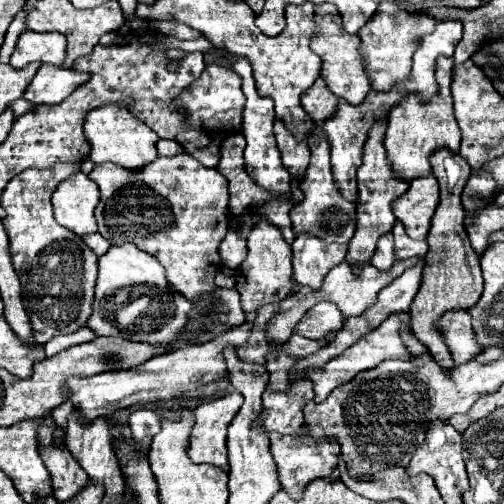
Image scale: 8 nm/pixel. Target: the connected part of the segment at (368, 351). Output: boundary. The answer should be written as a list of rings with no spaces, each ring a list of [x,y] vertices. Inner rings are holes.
[[[408,312],[390,314],[378,328],[374,328],[374,332],[370,332],[370,336],[362,336],[362,340],[358,340],[358,344],[352,344],[350,348],[346,348],[346,352],[342,352],[342,356],[336,356],[334,360],[324,364],[322,368],[320,366],[318,368],[308,368],[304,374],[314,384],[314,394],[316,394],[314,402],[316,404],[324,402],[336,386],[352,380],[362,370],[370,370],[370,368],[378,366],[382,360],[392,360],[392,358],[412,360],[412,356],[408,354],[408,350],[402,344],[402,338],[400,338],[400,322],[408,324],[410,322],[410,314]]]

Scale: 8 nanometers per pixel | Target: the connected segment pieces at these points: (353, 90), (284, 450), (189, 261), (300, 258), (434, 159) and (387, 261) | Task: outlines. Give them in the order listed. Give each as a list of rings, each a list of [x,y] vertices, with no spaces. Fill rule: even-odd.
[[[322,3],[315,6],[316,34],[312,38],[312,50],[322,58],[320,76],[324,78],[326,88],[332,94],[336,94],[338,98],[344,98],[350,104],[360,104],[366,98],[366,94],[370,92],[370,82],[364,72],[364,62],[358,54],[361,40],[358,34],[348,34],[342,28],[340,16],[330,16],[331,13],[339,14],[333,4]]]
[[[276,432],[270,434],[270,450],[272,450],[272,456],[278,466],[282,488],[284,488],[284,492],[288,492],[288,496],[294,496],[294,500],[298,500],[298,496],[302,496],[302,488],[306,488],[306,484],[310,480],[328,478],[330,472],[336,470],[338,458],[340,458],[340,446],[330,444],[330,442],[332,440],[318,444],[312,436],[298,438],[298,436],[282,436]]]
[[[176,154],[172,158],[160,156],[144,168],[130,172],[116,164],[98,164],[90,172],[90,180],[100,188],[100,202],[96,206],[98,232],[112,244],[132,242],[140,250],[152,254],[166,270],[168,282],[190,302],[202,300],[202,294],[214,292],[214,276],[222,268],[218,246],[230,226],[228,210],[228,180],[216,168],[204,168],[190,154]]]
[[[300,234],[294,244],[294,280],[300,286],[320,288],[324,276],[346,258],[346,244],[326,244],[312,234]]]
[[[440,148],[438,152],[434,152],[434,156],[430,156],[430,166],[432,174],[440,182],[440,202],[432,216],[430,232],[426,238],[429,246],[426,254],[426,272],[422,272],[422,286],[418,290],[418,296],[414,298],[414,304],[410,304],[410,312],[412,312],[414,336],[428,346],[430,354],[442,368],[452,368],[454,360],[434,324],[448,310],[472,308],[482,294],[480,258],[470,246],[468,234],[464,230],[466,212],[462,212],[462,198],[460,198],[472,170],[470,164],[466,164],[466,160],[460,154],[454,154],[448,148]],[[444,158],[446,161],[442,164]]]
[[[388,232],[386,236],[382,236],[382,240],[378,240],[378,252],[374,252],[374,260],[370,260],[370,264],[378,270],[390,270],[394,260],[394,240]]]

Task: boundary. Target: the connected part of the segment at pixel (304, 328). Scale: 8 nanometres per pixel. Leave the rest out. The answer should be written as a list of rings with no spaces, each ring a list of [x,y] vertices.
[[[320,302],[314,308],[310,308],[310,312],[306,312],[306,316],[294,326],[294,332],[306,336],[306,338],[324,338],[326,334],[338,330],[344,322],[344,316],[340,314],[340,310],[330,304],[330,302]]]

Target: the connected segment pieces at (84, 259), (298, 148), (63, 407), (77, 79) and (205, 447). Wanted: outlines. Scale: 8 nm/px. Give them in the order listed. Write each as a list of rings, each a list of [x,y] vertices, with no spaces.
[[[56,164],[48,170],[30,168],[14,176],[2,194],[2,206],[6,210],[2,224],[8,234],[8,250],[22,284],[24,308],[30,316],[34,340],[38,344],[46,344],[58,334],[76,332],[86,326],[86,320],[92,314],[98,258],[80,236],[54,220],[50,204],[56,186],[74,172],[80,172],[80,164]]]
[[[276,120],[274,122],[274,132],[276,132],[276,142],[278,142],[278,150],[280,150],[280,158],[282,158],[282,164],[286,166],[286,170],[302,180],[304,178],[304,172],[308,168],[308,162],[310,162],[310,150],[308,150],[308,144],[304,142],[298,142],[288,130],[286,126]]]
[[[70,401],[62,403],[51,412],[51,416],[58,427],[64,430],[67,426],[67,418],[74,411],[74,406]]]
[[[42,64],[22,98],[30,100],[32,104],[58,104],[88,78],[90,74],[82,74],[72,68],[66,70],[60,66]]]
[[[230,390],[224,398],[200,404],[188,438],[188,458],[208,462],[226,472],[226,430],[242,406],[242,394]]]

